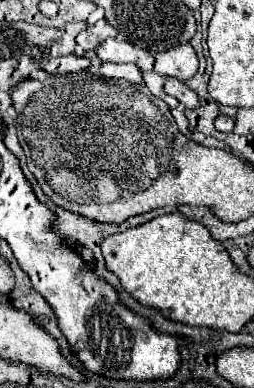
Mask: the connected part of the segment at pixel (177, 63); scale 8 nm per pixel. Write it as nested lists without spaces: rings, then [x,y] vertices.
[[[186,43],[174,49],[168,49],[164,53],[158,53],[154,61],[154,71],[166,77],[188,81],[198,71],[198,57],[196,57],[194,47]]]

